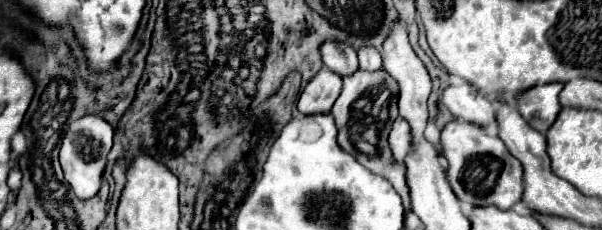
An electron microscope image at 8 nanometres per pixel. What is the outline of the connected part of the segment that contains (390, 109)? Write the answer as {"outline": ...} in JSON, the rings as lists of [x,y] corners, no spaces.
{"outline":[[[358,68],[354,74],[350,74],[350,78],[344,78],[344,88],[332,106],[332,116],[338,126],[338,144],[346,152],[350,152],[362,166],[390,180],[396,192],[402,196],[404,206],[408,208],[410,196],[408,196],[404,168],[390,162],[390,152],[386,142],[392,122],[398,116],[398,84],[394,82],[394,78],[390,78],[386,70],[368,72]]]}

